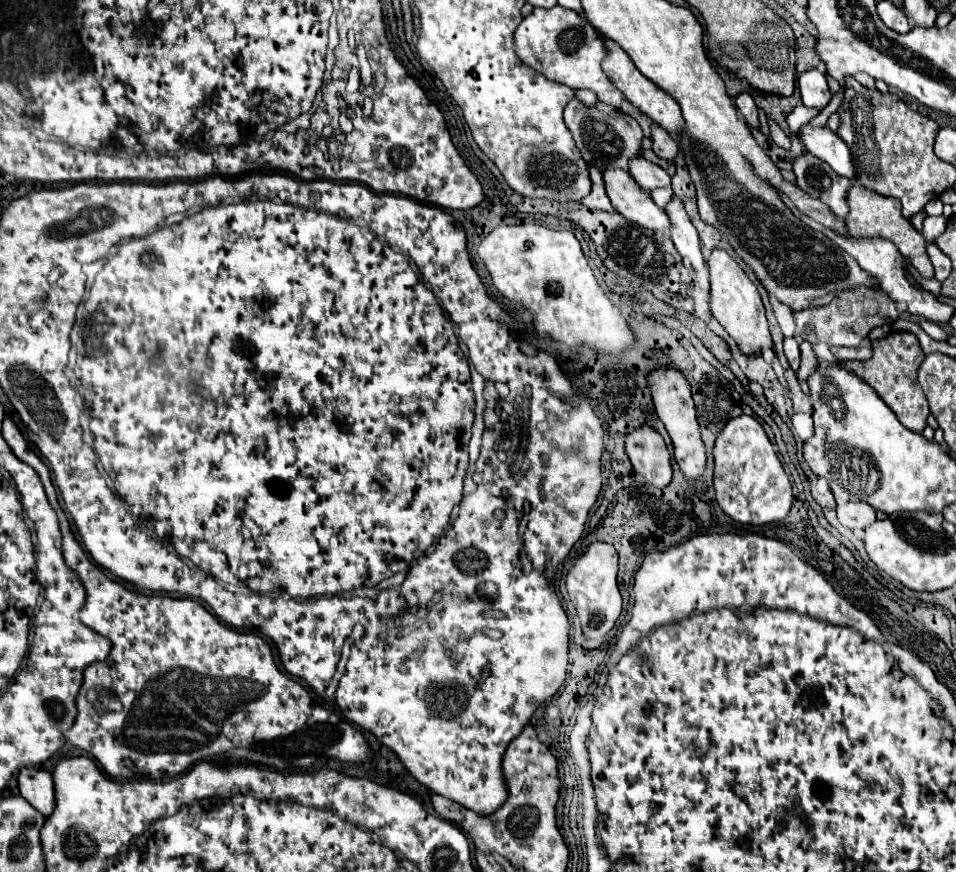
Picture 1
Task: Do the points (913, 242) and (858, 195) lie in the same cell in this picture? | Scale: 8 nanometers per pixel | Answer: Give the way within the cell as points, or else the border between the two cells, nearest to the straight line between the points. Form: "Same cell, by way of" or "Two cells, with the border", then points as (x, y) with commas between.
Same cell, by way of (882, 221)

